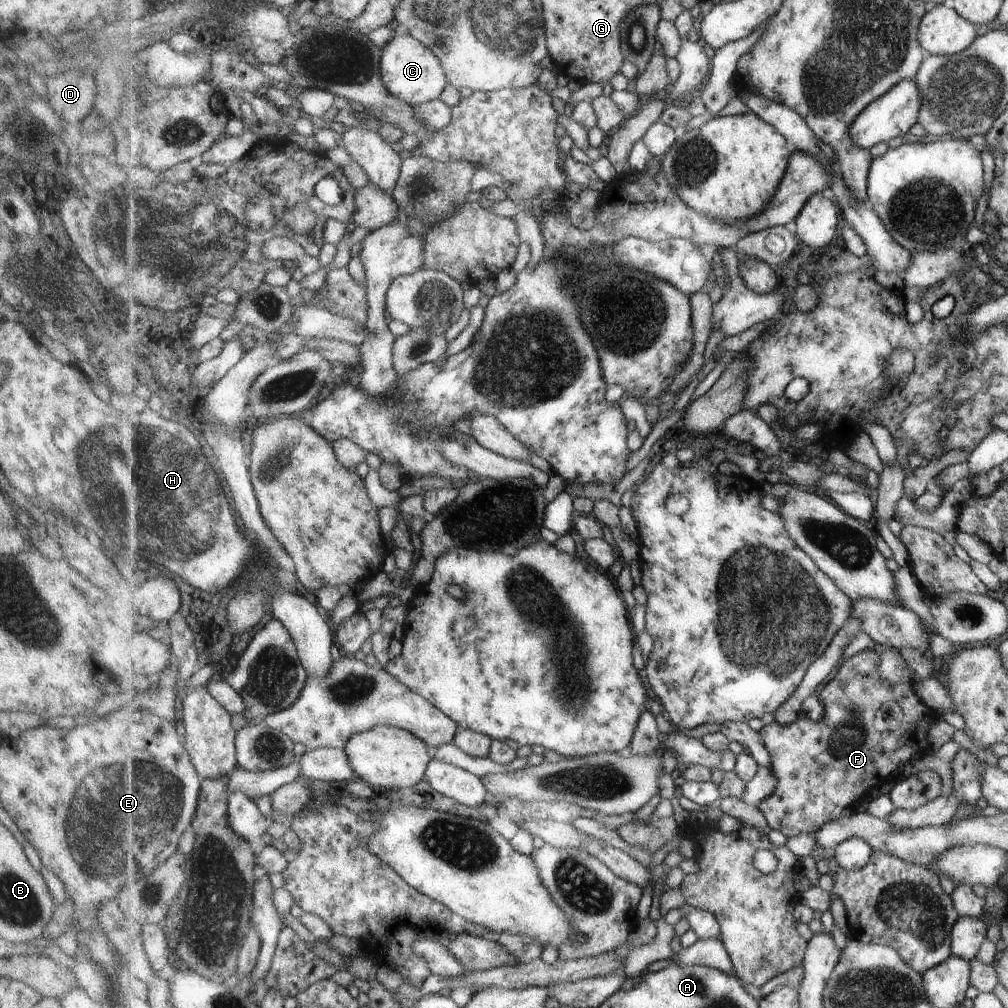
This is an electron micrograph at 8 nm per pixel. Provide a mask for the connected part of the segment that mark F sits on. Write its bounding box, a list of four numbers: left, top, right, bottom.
[758,644,941,839]

